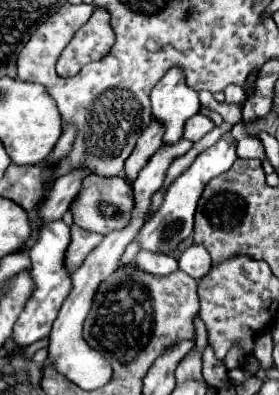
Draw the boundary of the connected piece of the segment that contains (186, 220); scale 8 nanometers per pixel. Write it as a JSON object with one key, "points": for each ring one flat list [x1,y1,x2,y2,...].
{"points":[[218,141,216,145,208,147,206,151,202,151,196,161,190,165,190,169,186,169,168,189,162,207,154,213,154,217,140,229,138,233,138,241,142,243,142,249,154,251,154,253,172,253,172,249,184,241,190,233,192,233,192,225,194,225,194,213,196,213,196,205,198,199,206,187,206,183,212,177,218,177,222,173,226,173,234,161,238,159,236,155,236,145,228,143,228,141]]}

